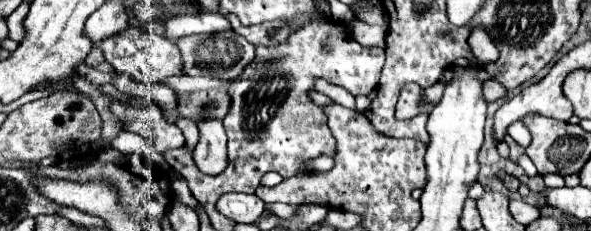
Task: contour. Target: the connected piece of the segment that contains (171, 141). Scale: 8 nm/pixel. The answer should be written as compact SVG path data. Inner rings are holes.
M118 100L110 102L110 110L120 120L128 122L128 130L140 134L148 140L160 154L166 150L180 148L184 144L184 134L176 124L168 124L162 112L154 106L140 106L140 108L126 108Z

